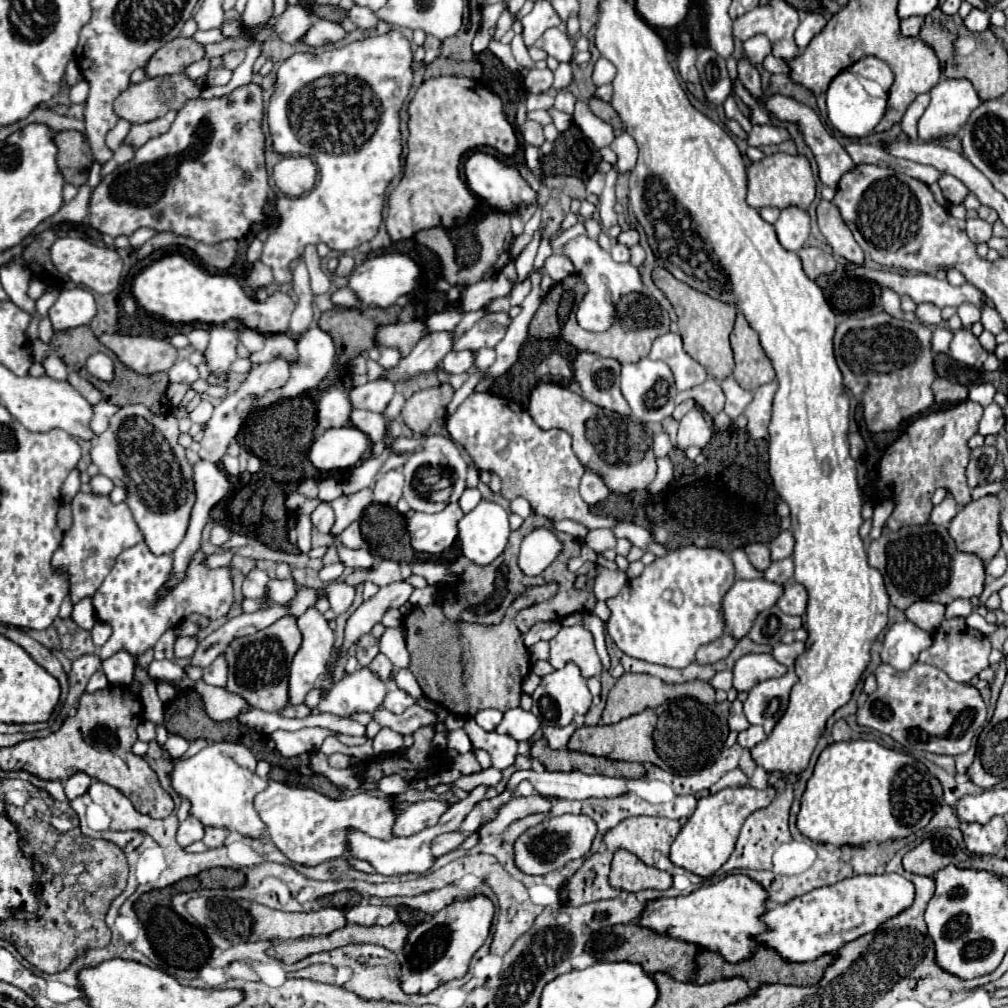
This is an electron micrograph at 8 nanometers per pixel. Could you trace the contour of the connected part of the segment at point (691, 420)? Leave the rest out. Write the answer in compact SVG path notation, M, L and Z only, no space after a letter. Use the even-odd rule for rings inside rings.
M692 409L682 417L682 421L678 425L676 445L678 445L678 449L688 449L692 445L704 447L710 441L710 437L712 437L712 427L704 419L702 411Z

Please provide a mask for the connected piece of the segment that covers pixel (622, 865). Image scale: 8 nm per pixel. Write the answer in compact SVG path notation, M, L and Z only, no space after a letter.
M616 851L610 869L610 885L624 891L642 891L642 889L670 889L672 877L666 871L642 863L630 851Z

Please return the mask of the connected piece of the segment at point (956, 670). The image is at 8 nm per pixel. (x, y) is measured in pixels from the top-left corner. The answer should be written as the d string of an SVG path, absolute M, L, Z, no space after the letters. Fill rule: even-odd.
M958 617L958 619L944 619L942 621L942 625L938 627L938 631L934 633L932 647L928 647L926 651L922 651L922 655L920 655L918 661L942 669L954 681L970 681L982 669L988 667L988 655L990 655L990 651L992 651L992 647L990 647L988 637L982 635L980 631L968 627L964 623L964 619Z

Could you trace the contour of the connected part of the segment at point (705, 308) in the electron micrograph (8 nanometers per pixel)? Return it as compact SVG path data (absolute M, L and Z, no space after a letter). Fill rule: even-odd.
M656 267L652 271L652 281L668 297L668 301L672 303L672 307L678 315L678 327L680 327L680 335L682 335L682 341L684 341L684 351L694 361L698 361L710 377L722 381L728 375L732 375L734 359L732 359L732 347L730 347L728 337L730 337L732 325L734 325L736 307L726 305L718 299L708 297L706 293L700 293L700 291L688 287L686 283L678 281L672 273L668 273L664 267Z

